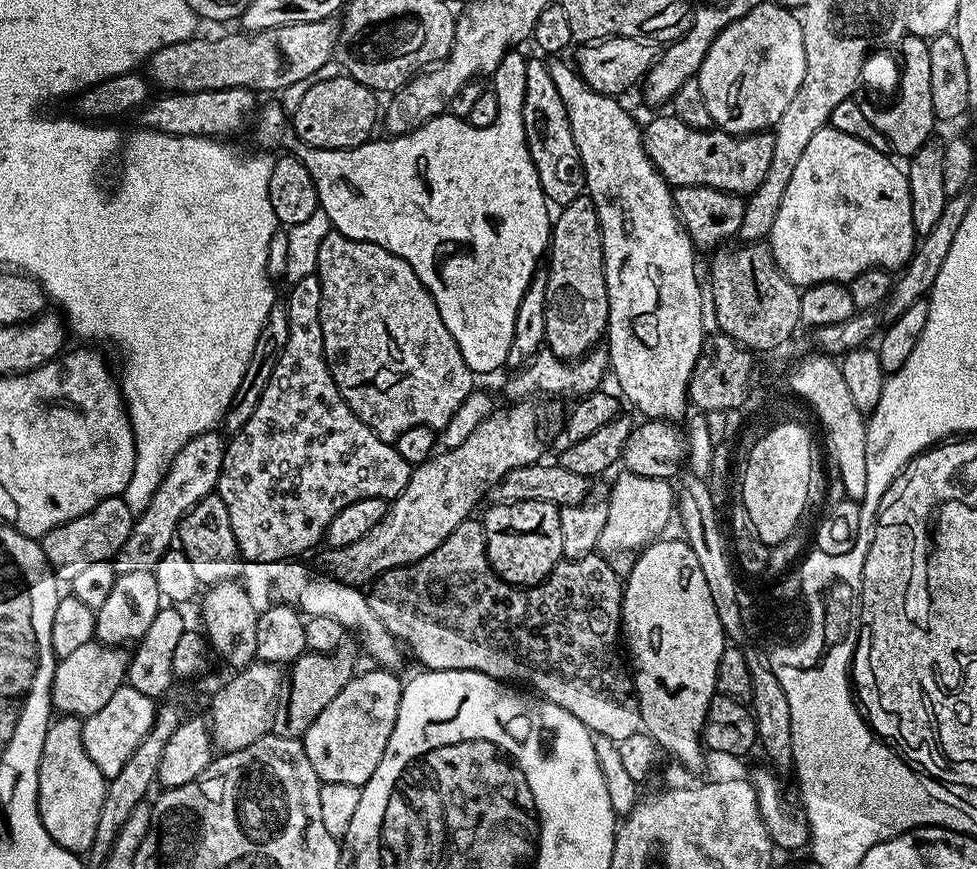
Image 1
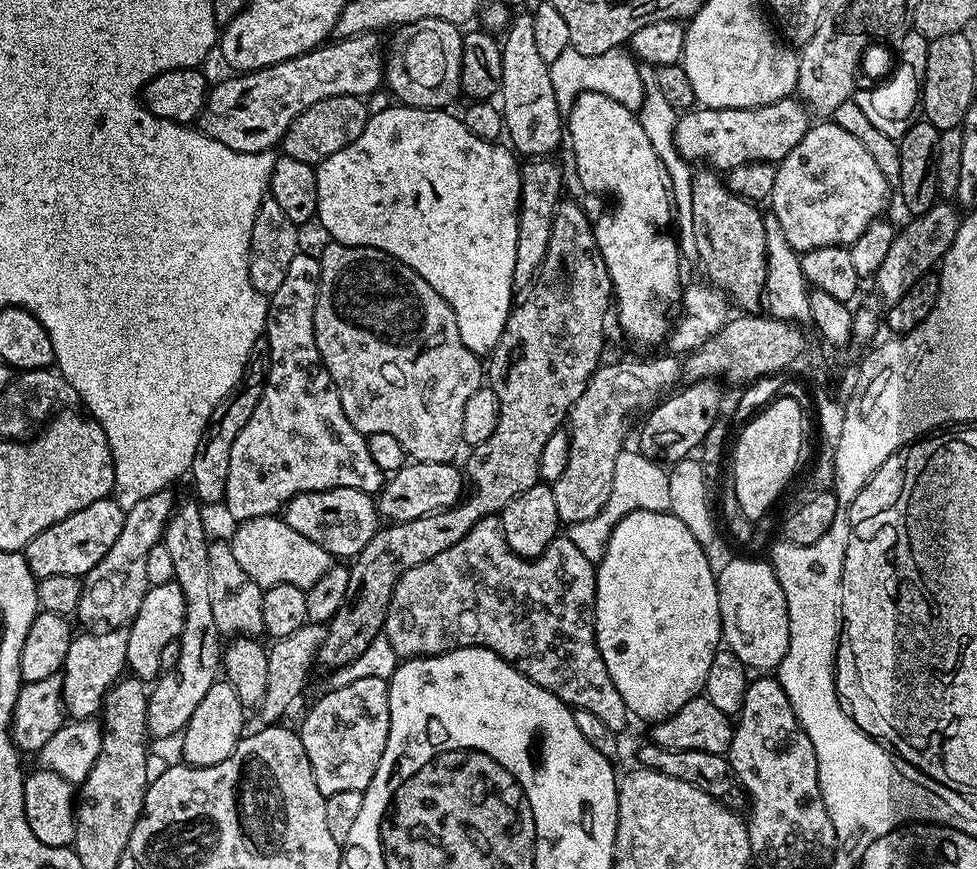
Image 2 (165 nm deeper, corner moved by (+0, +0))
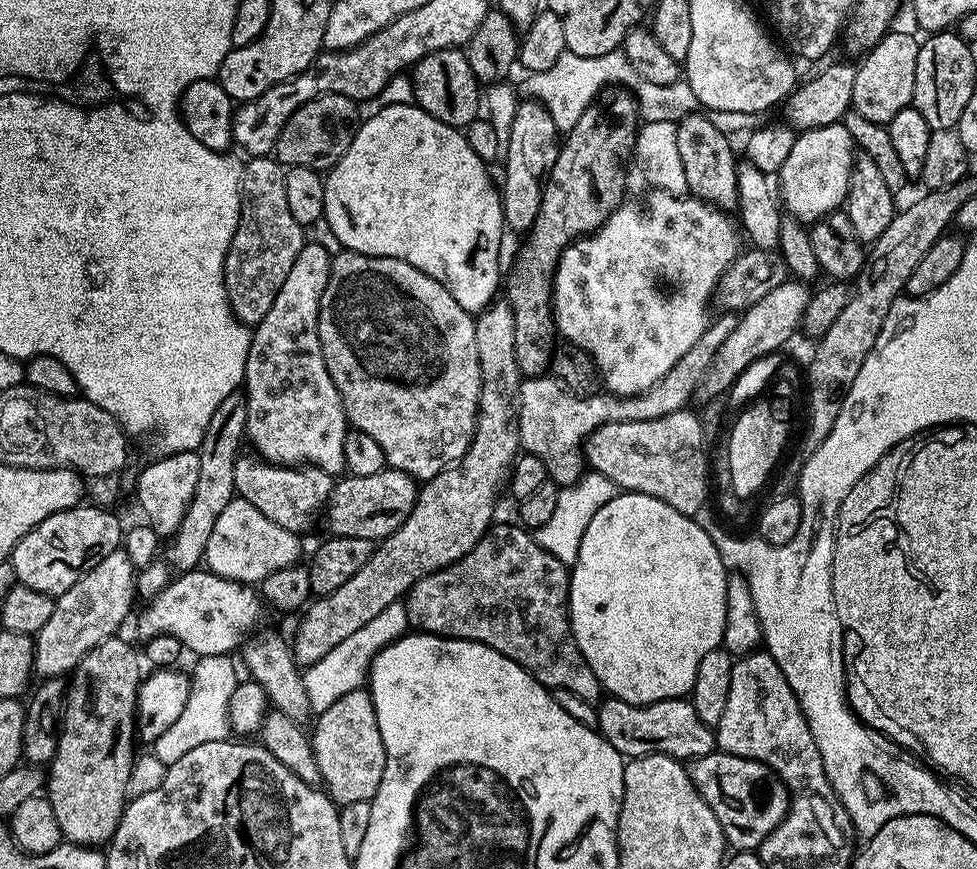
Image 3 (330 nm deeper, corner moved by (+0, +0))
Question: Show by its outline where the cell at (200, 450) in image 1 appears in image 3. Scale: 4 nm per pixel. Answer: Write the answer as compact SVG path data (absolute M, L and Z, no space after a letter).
M117 550L106 554L106 558L102 558L94 570L78 578L70 590L55 597L56 605L46 626L34 633L36 646L32 671L37 677L46 680L67 677L76 663L90 654L90 650L94 650L94 646L106 642L121 631L119 628L123 626L124 619L133 615L132 600L137 599L137 571L126 553Z

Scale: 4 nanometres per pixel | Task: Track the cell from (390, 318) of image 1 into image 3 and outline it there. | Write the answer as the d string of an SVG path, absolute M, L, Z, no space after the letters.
M347 250L337 251L333 255L330 278L326 282L326 290L322 294L318 310L318 338L322 346L322 358L326 362L326 370L330 370L330 378L334 378L334 386L338 386L338 394L342 398L349 425L355 431L370 434L370 438L374 438L374 442L382 446L387 467L397 468L413 480L423 482L434 478L443 468L451 468L462 458L462 454L466 454L476 425L476 407L480 397L480 367L478 342L474 342L475 329L473 313L462 310L462 306L454 302L454 294L450 294L450 290L446 290L442 282L430 278L430 274L422 274L422 270L410 266L410 262L402 262L398 258L367 256Z

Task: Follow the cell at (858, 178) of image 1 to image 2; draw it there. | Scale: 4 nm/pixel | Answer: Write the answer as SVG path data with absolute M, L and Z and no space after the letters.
M816 122L809 127L808 133L786 154L786 158L776 165L774 190L770 197L771 215L778 218L786 242L794 246L798 253L818 250L818 246L851 246L859 235L870 226L870 222L881 219L888 208L890 186L882 178L874 157L863 148L862 142L855 140L842 126L831 122Z

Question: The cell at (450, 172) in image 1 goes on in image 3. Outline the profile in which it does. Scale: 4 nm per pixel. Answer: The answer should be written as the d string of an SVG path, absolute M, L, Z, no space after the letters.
M415 103L388 104L385 108L378 109L367 120L368 117L357 127L354 138L350 142L350 150L346 150L346 154L342 154L340 161L332 168L327 169L324 176L326 202L324 203L323 223L328 224L333 238L340 243L341 249L367 256L398 258L402 262L410 262L410 266L422 270L422 274L430 274L430 278L442 282L442 286L446 286L446 290L450 290L450 294L454 294L454 302L458 302L458 306L462 306L462 310L473 314L483 312L493 300L497 299L496 287L499 284L501 287L502 284L500 243L503 242L504 236L506 237L500 193L497 185L495 183L492 185L492 176L488 173L489 165L482 158L478 158L478 154L474 154L474 150L470 150L470 142L466 142L461 129L452 128L446 122L438 122L438 118L426 114L426 110L417 108Z

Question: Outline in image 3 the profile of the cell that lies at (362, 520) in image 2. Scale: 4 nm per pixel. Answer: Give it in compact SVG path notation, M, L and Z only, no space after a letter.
M241 454L236 458L234 466L234 486L239 499L250 502L257 510L262 510L270 522L278 522L278 526L286 526L286 530L297 534L315 522L315 508L323 509L332 493L334 477L326 474L326 470L318 470L307 466L289 466L286 464L269 464L255 454Z

